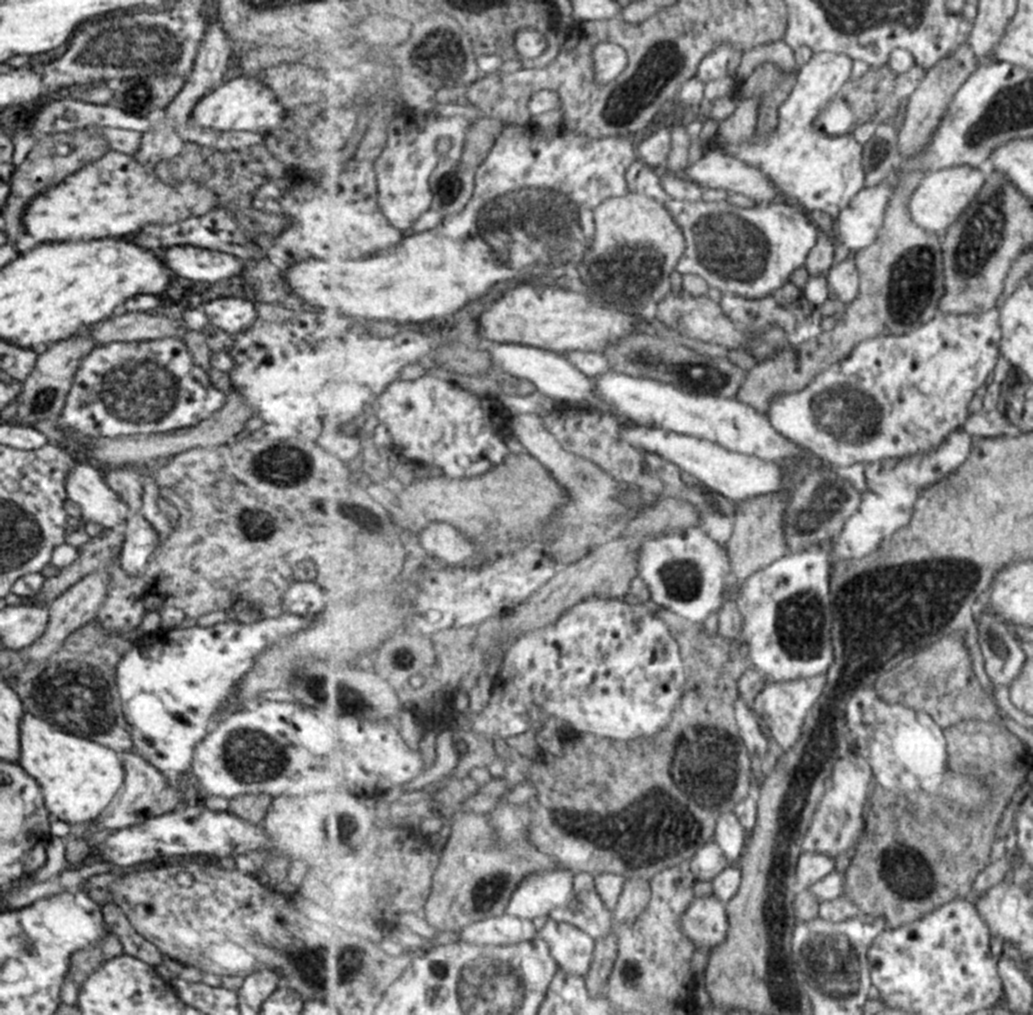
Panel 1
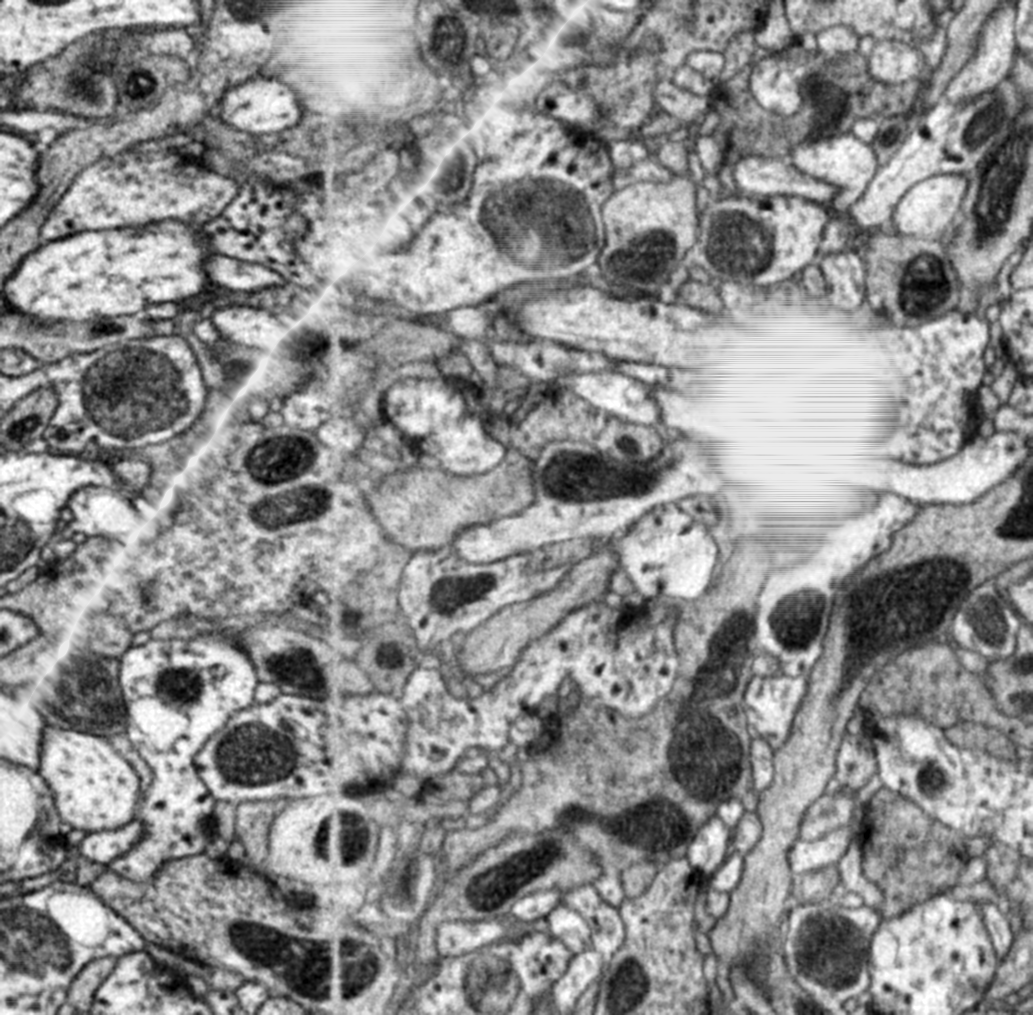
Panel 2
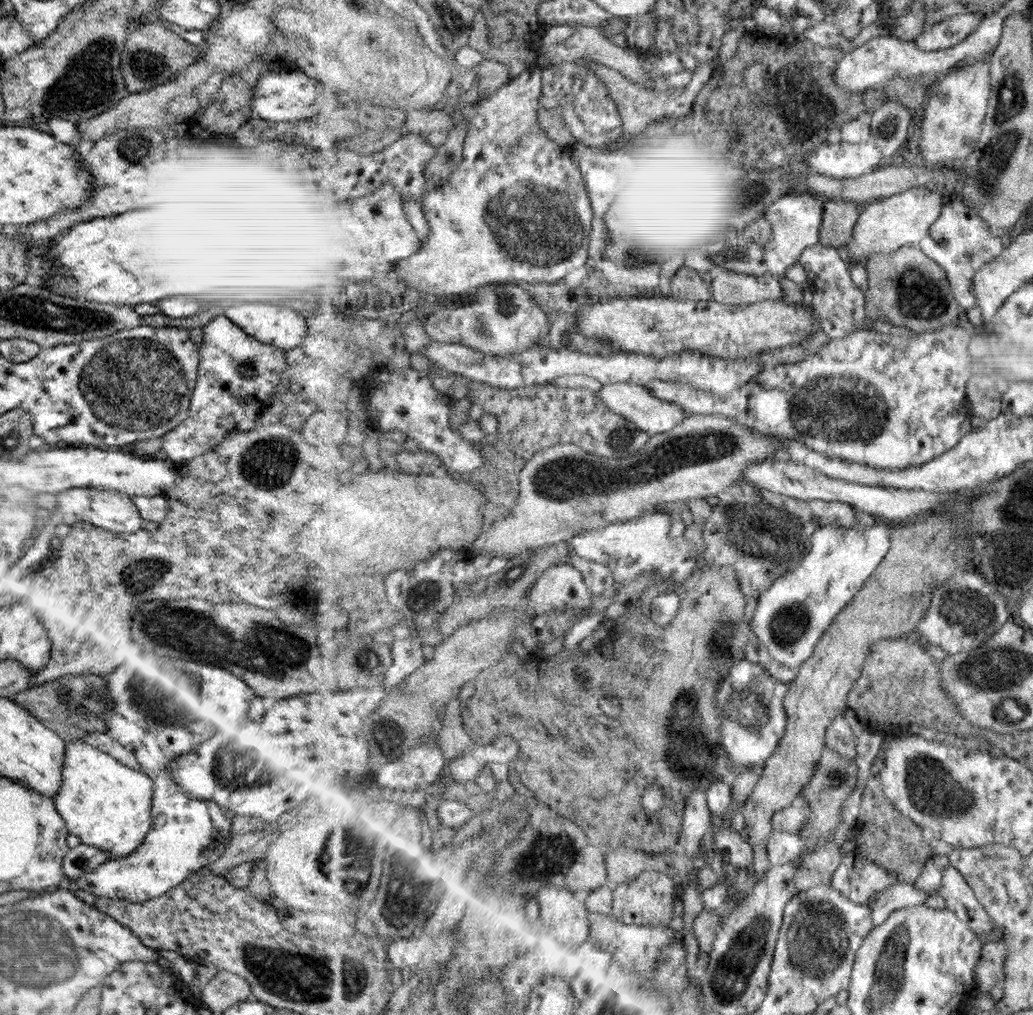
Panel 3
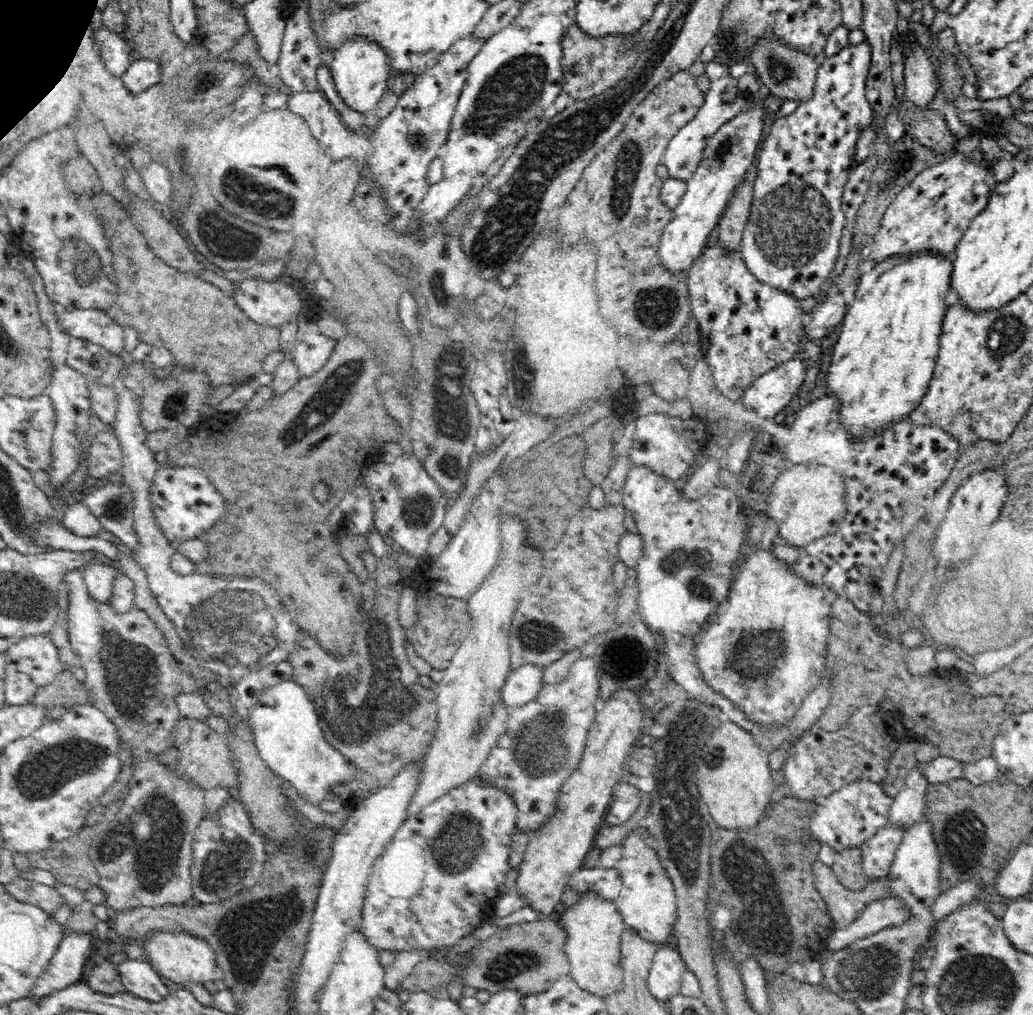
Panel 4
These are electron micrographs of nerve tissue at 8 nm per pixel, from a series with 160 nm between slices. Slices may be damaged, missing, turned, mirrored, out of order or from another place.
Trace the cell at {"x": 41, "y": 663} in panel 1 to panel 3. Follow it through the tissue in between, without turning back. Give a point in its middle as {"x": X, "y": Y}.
{"x": 74, "y": 705}

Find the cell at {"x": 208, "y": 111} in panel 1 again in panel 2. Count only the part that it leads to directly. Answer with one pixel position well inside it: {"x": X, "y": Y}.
{"x": 262, "y": 105}

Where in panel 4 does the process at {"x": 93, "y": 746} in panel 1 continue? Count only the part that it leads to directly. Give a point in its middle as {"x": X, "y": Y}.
{"x": 414, "y": 15}

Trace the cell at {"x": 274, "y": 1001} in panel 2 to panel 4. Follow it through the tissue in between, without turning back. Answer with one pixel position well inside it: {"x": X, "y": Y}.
{"x": 141, "y": 74}

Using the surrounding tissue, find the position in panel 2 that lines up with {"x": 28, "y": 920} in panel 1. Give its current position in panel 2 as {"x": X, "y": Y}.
{"x": 31, "y": 916}

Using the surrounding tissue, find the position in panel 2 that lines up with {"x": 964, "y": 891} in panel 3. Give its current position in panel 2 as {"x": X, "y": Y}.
{"x": 972, "y": 890}

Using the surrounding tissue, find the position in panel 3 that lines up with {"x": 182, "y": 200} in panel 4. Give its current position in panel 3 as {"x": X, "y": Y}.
{"x": 395, "y": 947}

